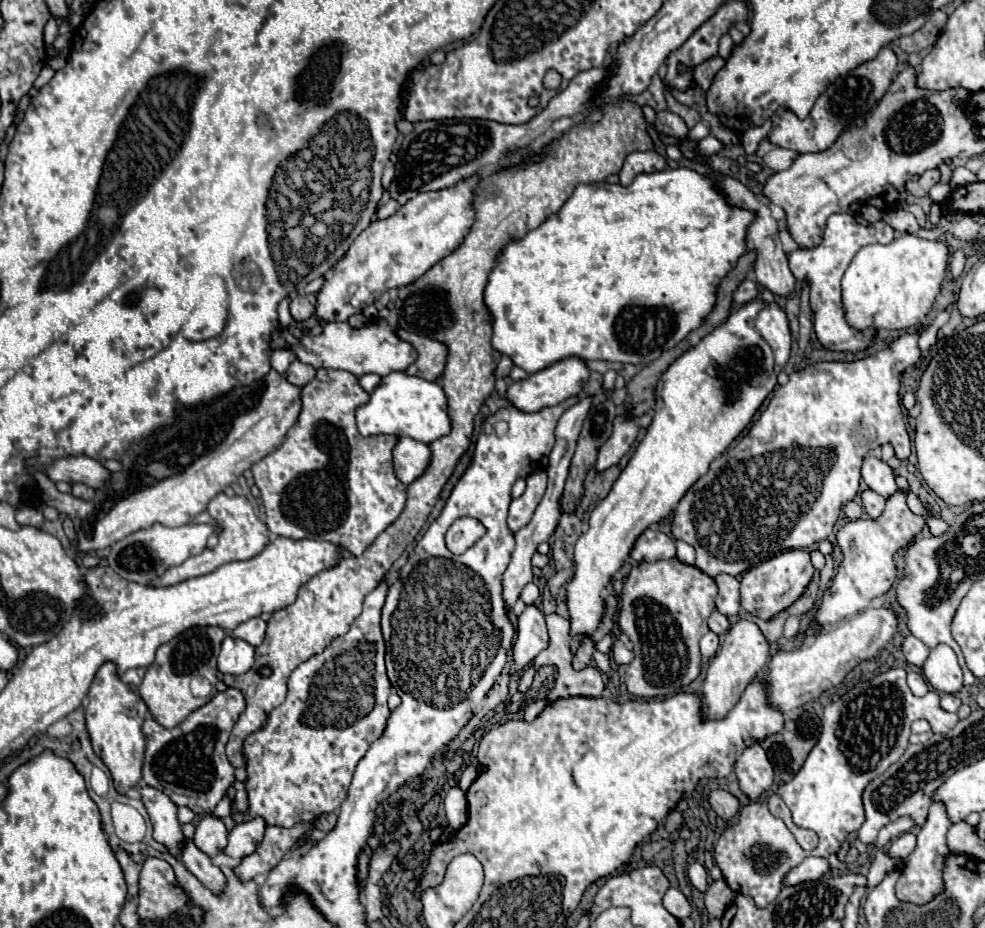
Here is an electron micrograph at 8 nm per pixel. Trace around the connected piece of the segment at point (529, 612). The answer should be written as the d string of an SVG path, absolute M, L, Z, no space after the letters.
M528 605L526 611L518 617L518 633L512 645L512 665L510 675L520 675L534 657L550 645L550 637L544 623L544 613L534 605Z

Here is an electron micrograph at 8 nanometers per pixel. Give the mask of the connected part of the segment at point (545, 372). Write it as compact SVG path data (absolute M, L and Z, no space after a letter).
M568 357L564 361L558 361L556 365L550 365L548 369L542 369L538 373L532 373L528 379L524 381L516 381L508 387L506 391L506 399L510 401L512 407L516 407L518 411L524 411L524 413L536 413L536 411L542 411L546 407L552 407L552 405L558 405L562 403L564 399L572 397L572 395L578 395L582 385L588 381L588 367L584 361L580 361L578 357Z

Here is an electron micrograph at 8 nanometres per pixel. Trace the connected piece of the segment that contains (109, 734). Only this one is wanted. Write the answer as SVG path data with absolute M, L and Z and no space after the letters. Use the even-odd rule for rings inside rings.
M106 661L88 691L88 707L86 707L86 729L92 739L94 753L106 763L110 769L110 775L114 779L114 787L118 793L126 793L130 787L138 785L142 777L142 763L144 763L144 733L142 733L142 723L146 715L146 705L136 705L140 703L140 697L120 679L116 665L112 661ZM134 707L138 711L136 717L128 717L126 709Z

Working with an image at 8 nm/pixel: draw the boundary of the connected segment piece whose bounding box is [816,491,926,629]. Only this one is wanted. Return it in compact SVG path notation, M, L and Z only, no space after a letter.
M896 491L888 501L886 509L878 519L858 519L848 521L836 535L836 545L844 553L844 561L840 563L840 569L832 581L832 587L824 593L822 605L816 613L816 621L826 629L830 625L846 621L850 615L856 615L858 611L866 609L870 601L878 595L884 595L894 579L896 579L896 567L892 555L906 547L924 527L924 519L914 515L906 505L904 491Z

